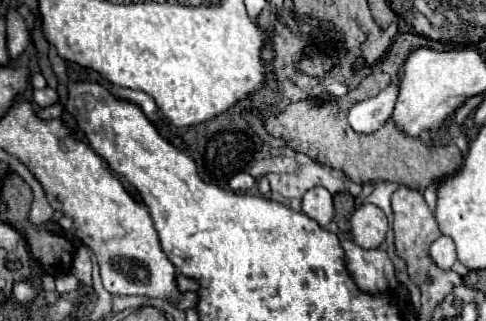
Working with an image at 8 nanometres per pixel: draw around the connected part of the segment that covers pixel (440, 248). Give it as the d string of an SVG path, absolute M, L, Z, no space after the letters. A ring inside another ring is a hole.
M442 235L440 239L436 239L430 247L430 259L436 263L436 267L448 271L454 261L456 261L456 247L454 247L454 241L446 235Z

